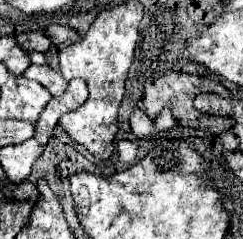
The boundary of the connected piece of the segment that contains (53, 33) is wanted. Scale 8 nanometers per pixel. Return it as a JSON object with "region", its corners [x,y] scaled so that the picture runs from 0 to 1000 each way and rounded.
{"region":[[[210,105],[185,138],[193,138],[193,155],[202,155],[226,188],[325,172],[325,138],[317,138],[309,121],[292,121],[292,113],[259,113],[259,105]]]}

